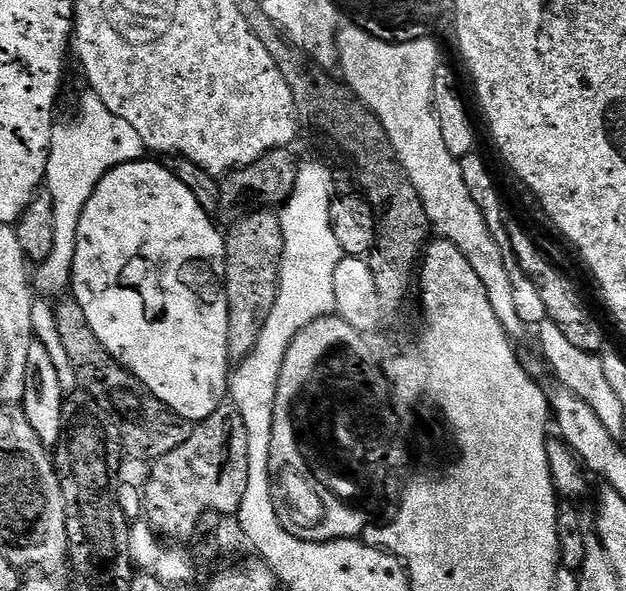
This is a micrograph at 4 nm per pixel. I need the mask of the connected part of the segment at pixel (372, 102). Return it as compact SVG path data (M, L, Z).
M348 23L336 34L338 69L344 72L342 77L348 88L388 132L401 169L426 207L429 226L435 232L437 229L443 240L454 243L454 247L466 255L474 275L478 275L478 279L482 279L482 287L486 287L494 315L498 315L498 321L508 334L513 338L520 337L526 332L526 326L514 304L514 289L507 278L502 251L498 243L494 243L494 235L490 235L490 227L486 227L486 219L478 203L470 199L458 158L450 155L446 139L442 139L436 106L432 103L434 79L441 68L436 43L432 39L406 43L383 41Z

